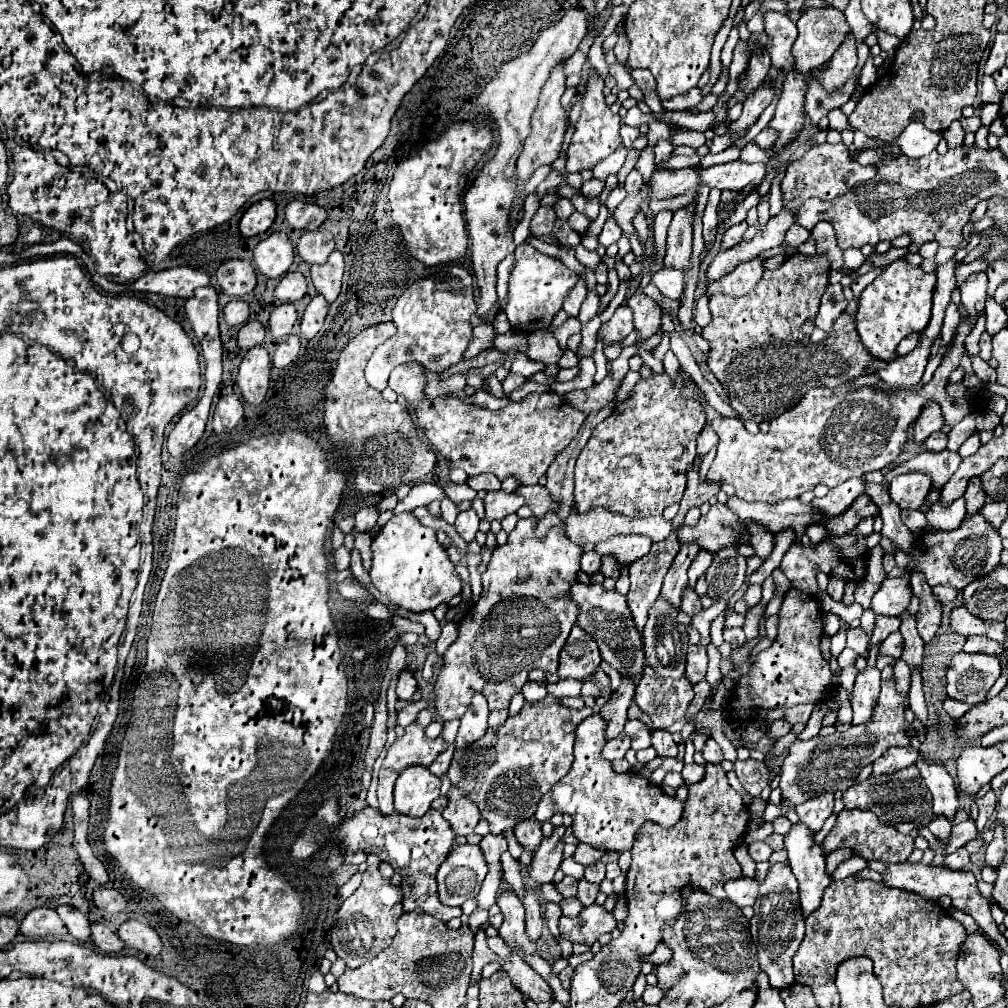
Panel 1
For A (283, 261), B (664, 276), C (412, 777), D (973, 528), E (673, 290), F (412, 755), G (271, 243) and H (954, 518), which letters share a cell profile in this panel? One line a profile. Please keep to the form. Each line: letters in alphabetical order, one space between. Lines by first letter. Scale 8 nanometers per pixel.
A G
B E
C
D
F
H

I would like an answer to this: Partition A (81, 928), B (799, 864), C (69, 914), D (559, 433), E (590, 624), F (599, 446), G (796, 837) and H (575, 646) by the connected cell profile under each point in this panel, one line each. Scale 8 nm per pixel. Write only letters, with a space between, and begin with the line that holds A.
A C
B G
D
E
F
H

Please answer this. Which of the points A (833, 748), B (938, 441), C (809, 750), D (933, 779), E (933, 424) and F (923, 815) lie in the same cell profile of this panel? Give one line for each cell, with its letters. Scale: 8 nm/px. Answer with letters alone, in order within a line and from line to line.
A C
B
D
E
F

